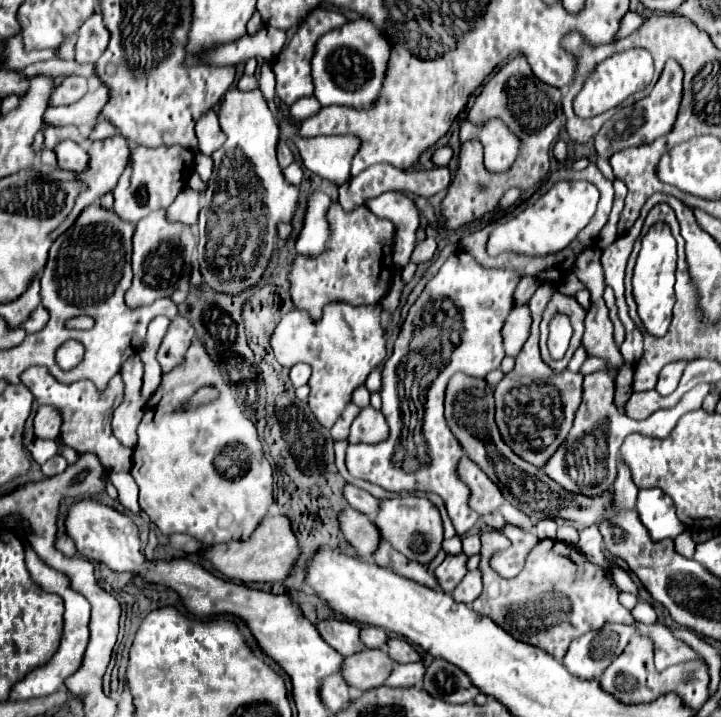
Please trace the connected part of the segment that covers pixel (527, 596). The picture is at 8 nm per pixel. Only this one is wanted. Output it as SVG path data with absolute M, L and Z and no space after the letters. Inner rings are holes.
M488 530L482 534L482 552L480 552L480 572L484 582L484 592L474 600L476 610L480 614L492 614L492 618L502 618L504 610L508 610L508 618L516 622L516 640L524 640L532 646L538 646L552 654L558 662L562 662L568 644L590 632L598 630L608 622L628 624L638 630L640 636L648 636L654 642L654 664L657 670L664 670L674 664L702 660L686 642L678 640L666 626L646 626L638 620L634 620L632 612L626 610L618 602L620 590L616 588L612 574L606 572L602 566L592 564L576 546L566 546L558 540L540 540L526 556L526 564L522 572L508 582L502 582L494 572L490 572L488 560L492 556L492 550L508 548L512 542L502 536L498 530ZM540 586L554 586L556 590L540 590Z

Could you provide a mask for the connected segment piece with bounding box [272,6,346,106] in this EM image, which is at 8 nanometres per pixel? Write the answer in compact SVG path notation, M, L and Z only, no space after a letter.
M320 6L312 8L308 12L308 16L300 22L300 26L296 28L292 40L286 44L286 48L272 60L272 70L276 74L276 94L282 100L282 104L292 106L298 98L304 96L312 96L312 76L310 76L310 58L312 58L312 50L316 44L316 38L320 38L322 34L326 34L328 30L334 30L336 26L342 26L346 22L346 18L338 12L332 10L324 10Z

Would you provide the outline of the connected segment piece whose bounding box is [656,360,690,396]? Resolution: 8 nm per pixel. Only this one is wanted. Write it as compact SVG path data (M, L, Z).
M684 360L684 362L672 362L668 366L662 368L660 376L658 376L658 384L656 384L656 392L662 394L662 396L668 396L670 392L676 390L678 382L680 382L680 376L684 372L684 368L690 364L690 360Z

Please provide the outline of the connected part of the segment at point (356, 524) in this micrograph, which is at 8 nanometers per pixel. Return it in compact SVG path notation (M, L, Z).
M344 508L338 514L338 526L348 544L354 546L360 558L372 556L372 550L376 550L378 546L380 532L376 530L376 526L370 522L368 516L364 516L354 508Z

